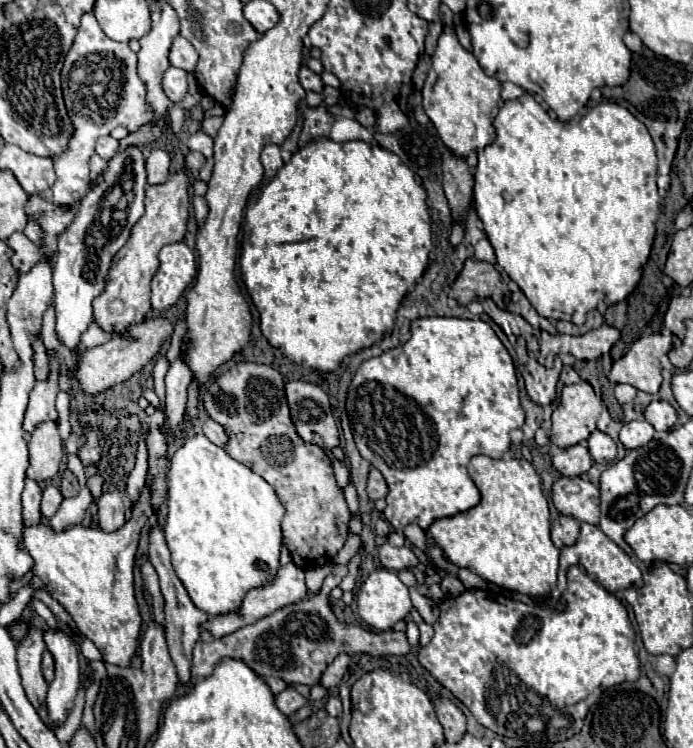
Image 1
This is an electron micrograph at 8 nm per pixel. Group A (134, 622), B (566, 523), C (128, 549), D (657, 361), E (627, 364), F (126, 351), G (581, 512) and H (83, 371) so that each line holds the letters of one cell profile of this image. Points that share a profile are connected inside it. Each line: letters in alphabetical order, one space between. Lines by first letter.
A C
B
D E
F H
G

